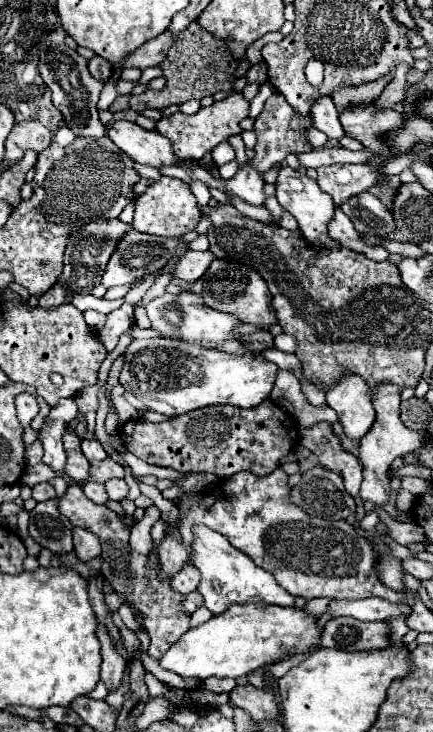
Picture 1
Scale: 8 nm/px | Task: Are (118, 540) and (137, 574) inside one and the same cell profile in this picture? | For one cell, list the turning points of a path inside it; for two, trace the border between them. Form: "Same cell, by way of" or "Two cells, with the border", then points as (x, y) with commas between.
Same cell, by way of (122, 562)

